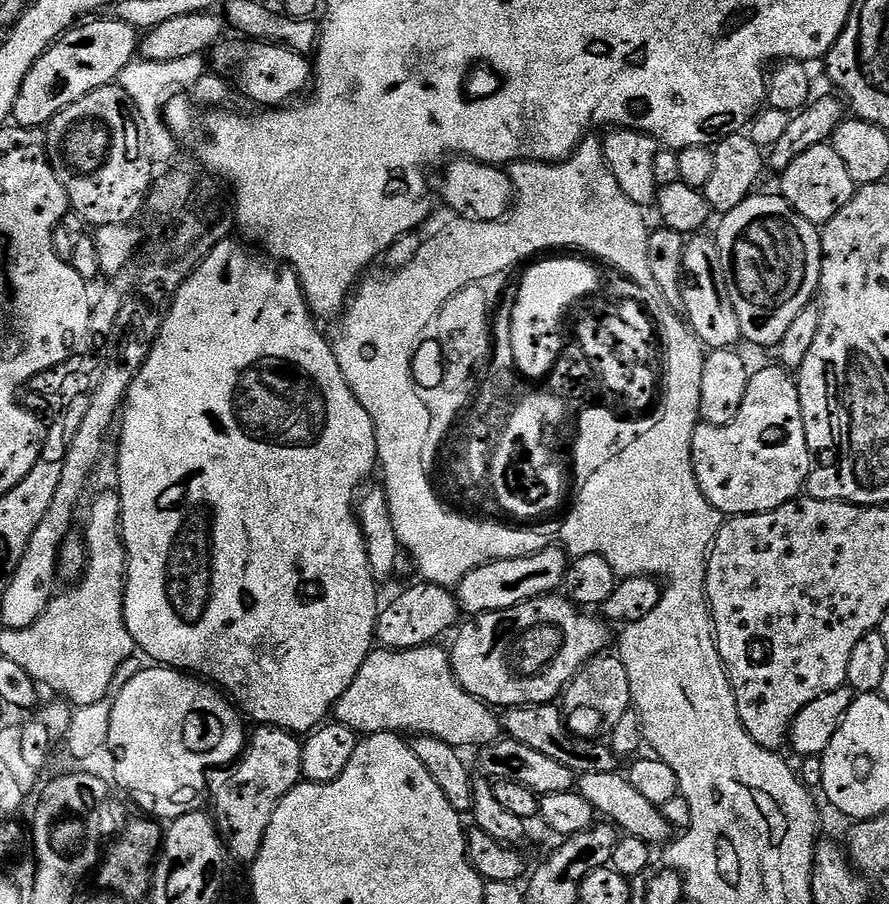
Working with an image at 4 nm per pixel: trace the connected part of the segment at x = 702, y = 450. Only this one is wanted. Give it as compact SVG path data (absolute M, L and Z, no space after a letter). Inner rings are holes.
M783 366L751 373L738 414L723 428L699 423L692 435L692 465L702 494L725 517L753 516L790 503L805 491L812 455L802 422L800 385Z

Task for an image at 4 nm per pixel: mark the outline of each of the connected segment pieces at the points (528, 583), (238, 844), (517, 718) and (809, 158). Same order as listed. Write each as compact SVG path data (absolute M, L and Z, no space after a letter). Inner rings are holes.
M563 547L544 548L513 560L495 560L492 564L483 564L460 579L458 585L458 603L465 613L497 612L510 606L518 606L527 600L555 593L564 583L564 575L570 563L570 557Z
M260 726L257 732L247 737L242 755L235 761L228 781L216 792L216 812L214 819L227 855L236 860L251 862L262 850L262 842L266 838L266 830L270 826L270 818L274 810L282 802L282 798L291 788L302 780L302 740L299 735L287 732L285 728Z
M555 703L527 704L507 709L502 716L502 732L507 739L522 742L522 746L530 746L530 750L539 750L577 774L602 774L615 772L618 768L618 758L611 747L599 739L587 740L575 736L567 726L563 711Z
M831 143L810 146L806 154L798 154L779 180L779 195L799 216L817 226L828 224L830 218L834 218L834 214L838 214L838 210L850 202L858 187L850 178L850 170L846 170L846 162L842 162L838 150L834 150Z

